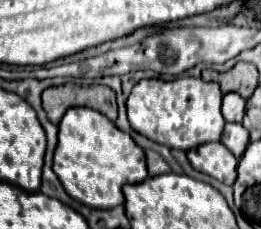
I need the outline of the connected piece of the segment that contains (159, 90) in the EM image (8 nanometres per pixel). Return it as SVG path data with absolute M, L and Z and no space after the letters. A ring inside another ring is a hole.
M182 77L174 81L142 79L134 85L128 97L128 121L140 135L170 149L188 151L196 145L220 139L226 125L220 113L220 105L222 93L220 85L216 83L206 83L196 77Z

